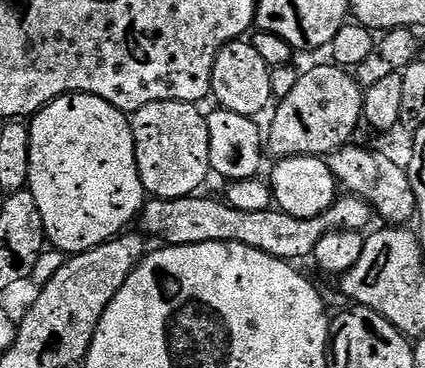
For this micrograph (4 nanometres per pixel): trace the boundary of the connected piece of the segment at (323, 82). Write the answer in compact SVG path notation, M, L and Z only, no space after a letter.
M334 63L319 64L300 75L298 82L287 96L278 101L271 120L271 129L266 129L265 144L275 158L284 156L318 156L326 158L331 153L350 145L351 135L359 120L364 119L363 98L365 92L350 71Z

